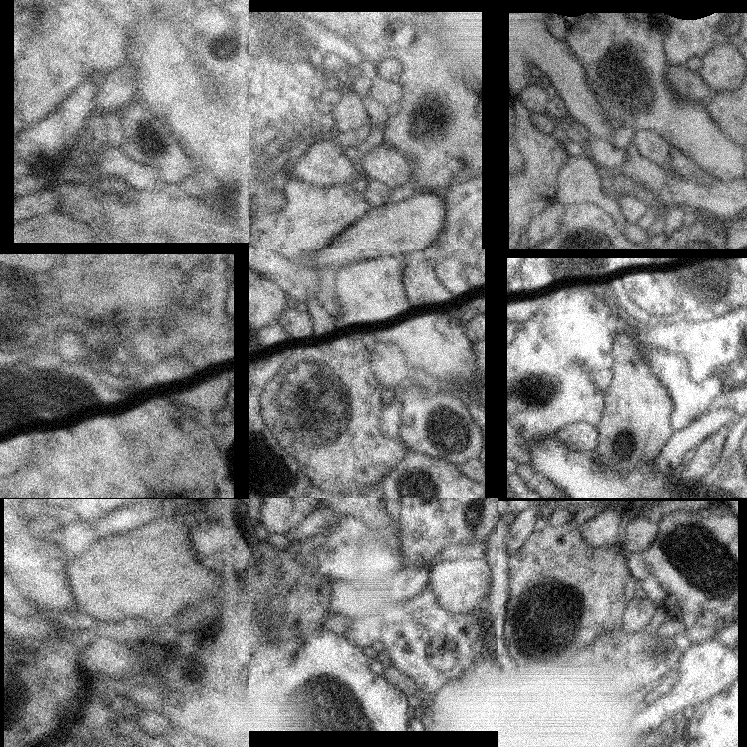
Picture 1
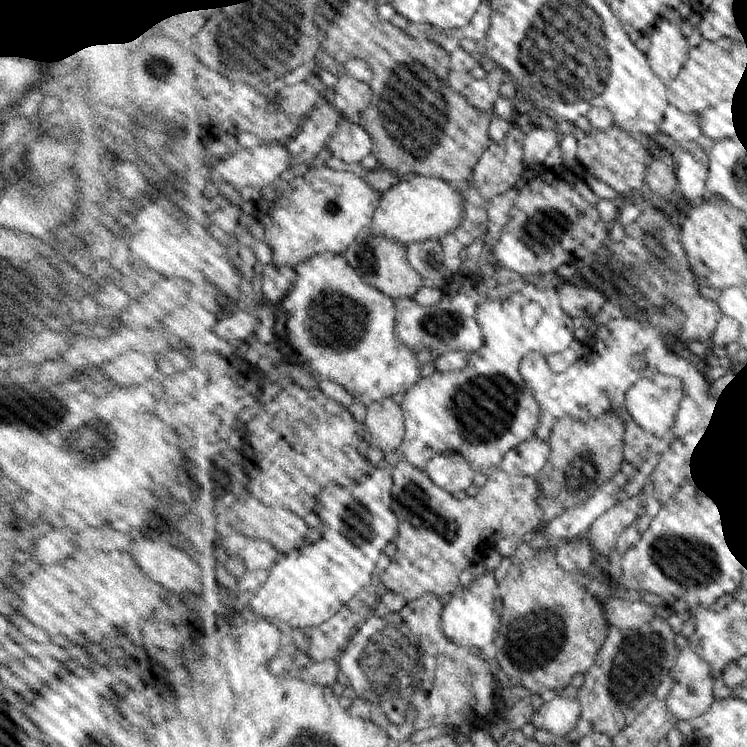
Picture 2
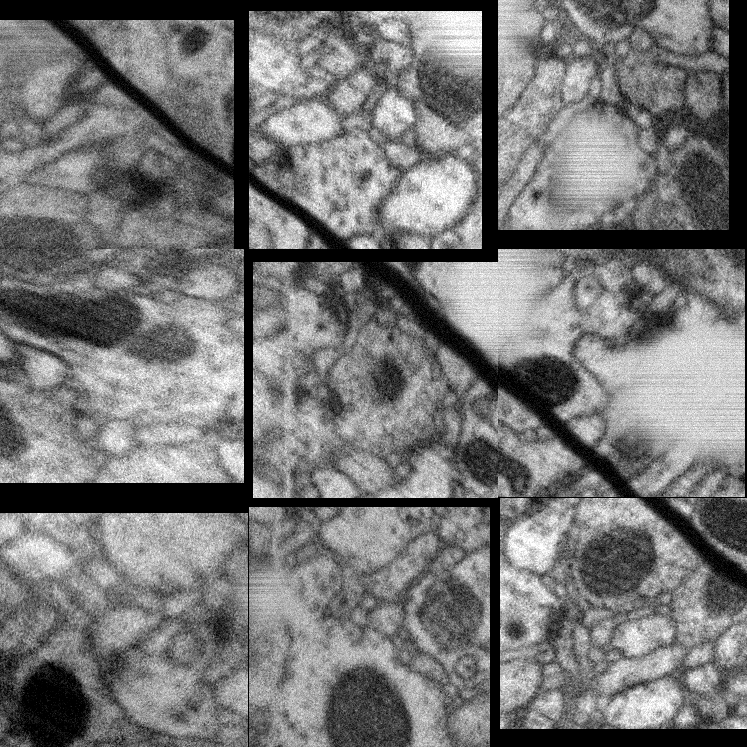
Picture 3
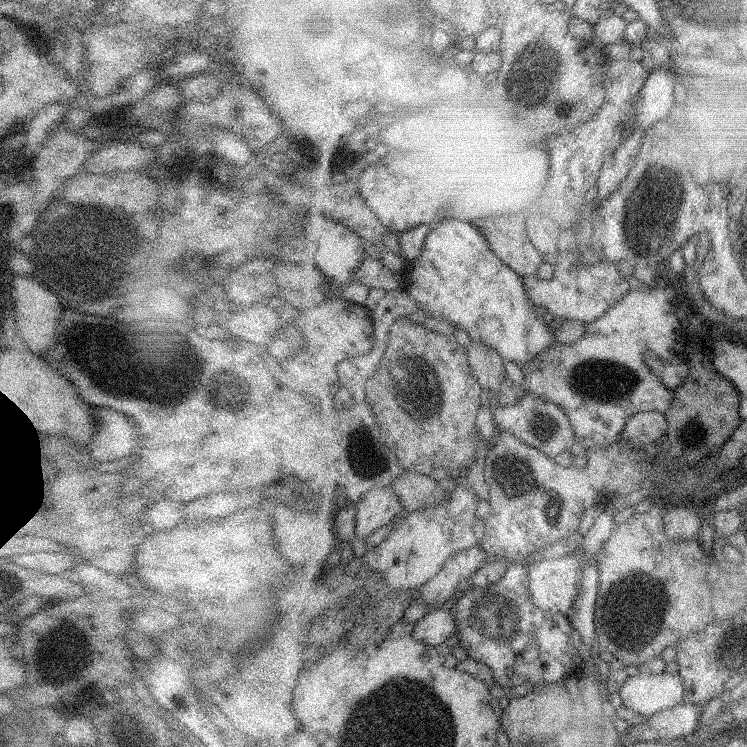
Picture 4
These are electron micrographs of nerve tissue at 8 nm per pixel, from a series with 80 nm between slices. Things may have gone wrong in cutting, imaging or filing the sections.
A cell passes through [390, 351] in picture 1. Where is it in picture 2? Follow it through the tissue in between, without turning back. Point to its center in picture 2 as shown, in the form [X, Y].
[385, 420]

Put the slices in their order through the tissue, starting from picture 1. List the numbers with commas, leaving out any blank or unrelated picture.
1, 4, 3, 2

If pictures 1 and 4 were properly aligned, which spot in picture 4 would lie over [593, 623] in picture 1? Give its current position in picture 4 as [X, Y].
[681, 614]

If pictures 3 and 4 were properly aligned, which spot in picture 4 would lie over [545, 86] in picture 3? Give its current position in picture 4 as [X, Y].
[627, 96]

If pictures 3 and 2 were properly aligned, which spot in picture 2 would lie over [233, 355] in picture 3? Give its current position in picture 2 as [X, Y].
[157, 452]

